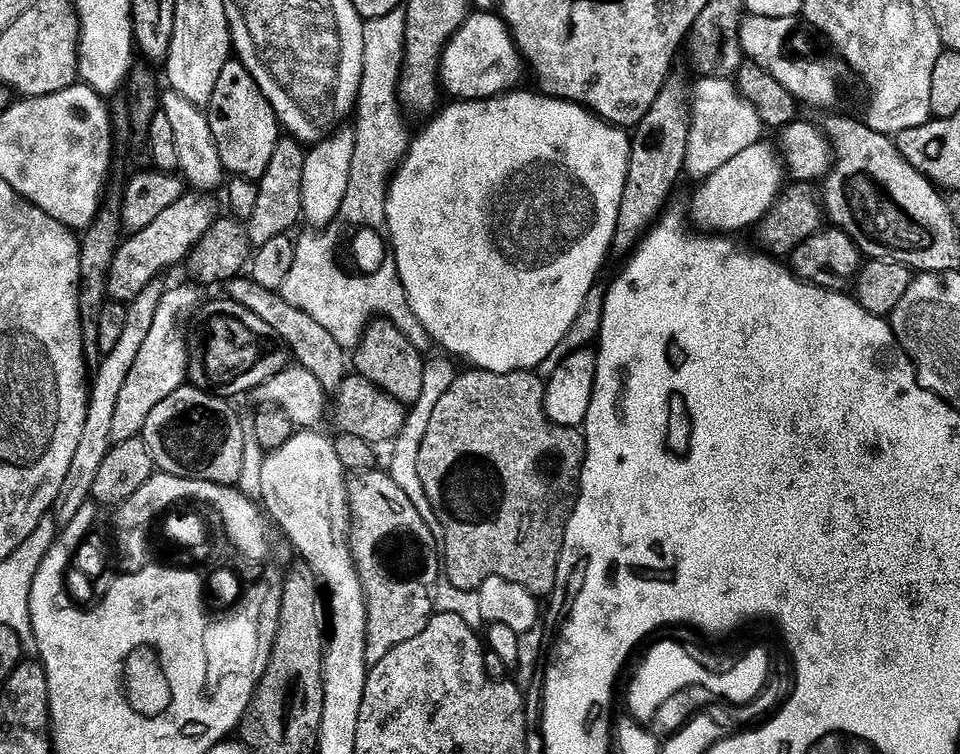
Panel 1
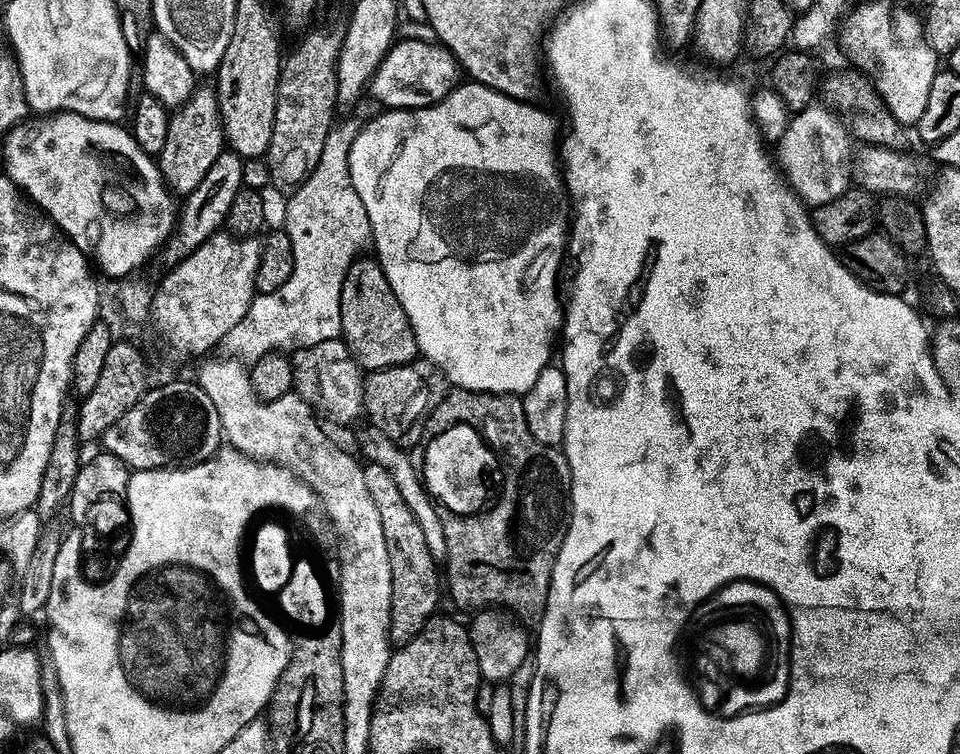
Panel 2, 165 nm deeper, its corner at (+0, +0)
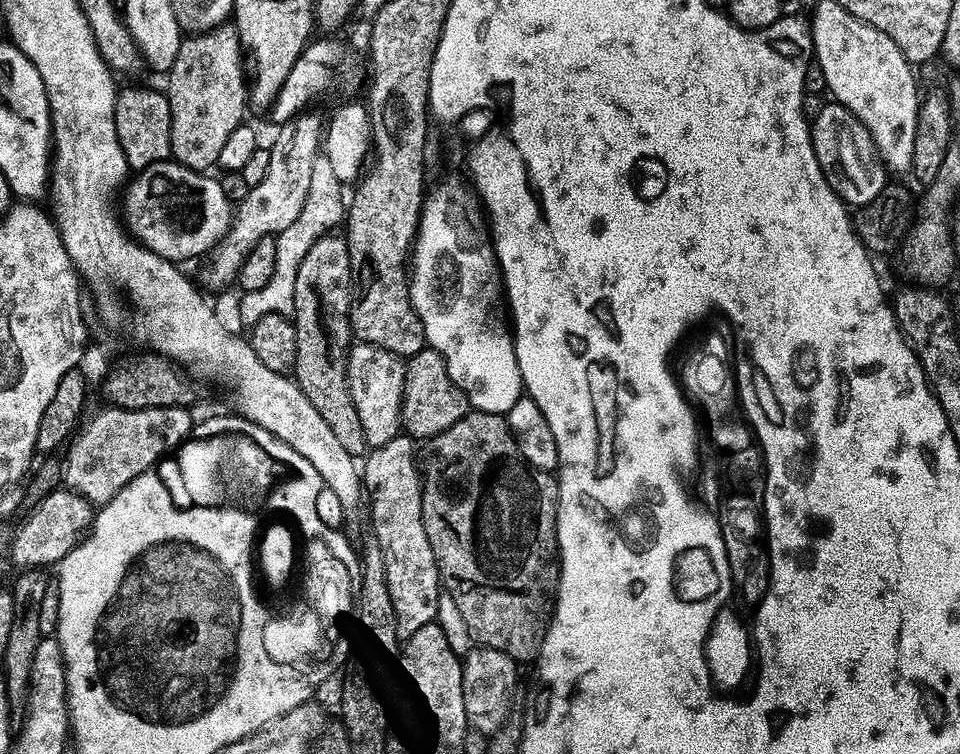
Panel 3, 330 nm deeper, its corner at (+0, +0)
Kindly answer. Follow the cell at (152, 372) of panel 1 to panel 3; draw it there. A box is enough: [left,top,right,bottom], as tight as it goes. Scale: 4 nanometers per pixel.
[210,111,322,284]

